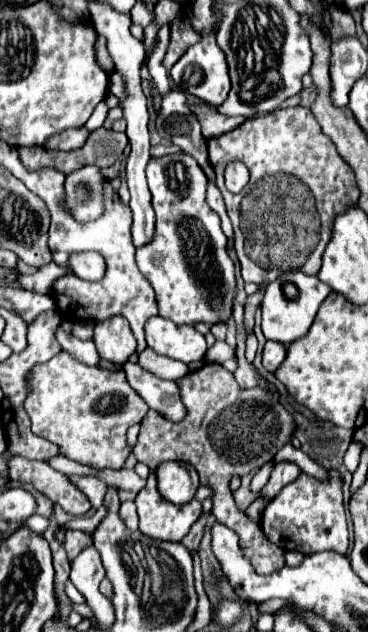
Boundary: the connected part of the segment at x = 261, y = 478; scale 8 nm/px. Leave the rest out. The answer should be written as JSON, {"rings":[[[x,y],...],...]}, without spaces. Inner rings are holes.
{"rings":[[[271,459],[269,463],[265,463],[265,465],[257,471],[257,475],[255,475],[253,481],[251,481],[251,489],[253,489],[253,491],[259,491],[259,489],[269,481],[271,471],[273,471],[273,459]]]}

